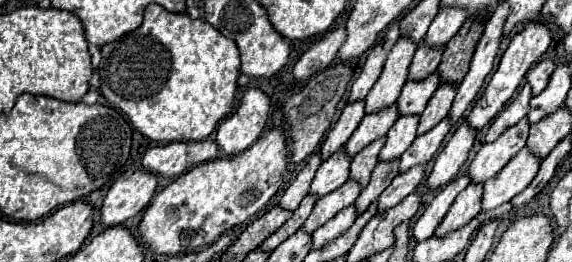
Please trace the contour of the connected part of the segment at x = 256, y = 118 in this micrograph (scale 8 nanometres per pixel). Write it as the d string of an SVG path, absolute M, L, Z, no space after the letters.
M246 88L240 106L226 116L218 130L216 142L226 154L244 152L264 130L270 110L270 100L260 88Z

